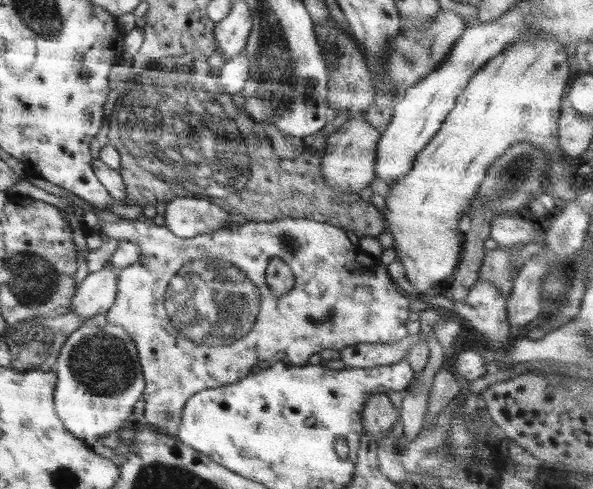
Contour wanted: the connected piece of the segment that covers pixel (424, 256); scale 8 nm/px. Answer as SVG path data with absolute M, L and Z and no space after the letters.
M521 38L502 49L491 61L477 70L467 82L455 107L447 114L441 129L431 141L417 154L412 170L390 186L389 196L385 198L387 206L382 211L387 227L391 229L395 250L395 260L399 260L405 270L409 283L417 293L431 293L447 284L457 269L462 243L458 237L458 225L462 211L471 203L481 181L486 176L490 163L505 153L514 143L524 141L536 145L554 158L548 173L550 181L545 192L553 192L558 197L557 205L563 206L575 200L570 190L575 172L561 163L564 157L558 144L558 121L565 93L569 87L569 57L566 45L551 38Z

